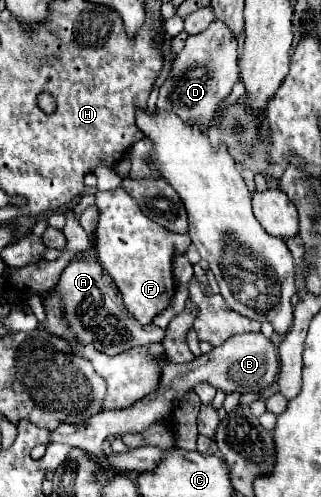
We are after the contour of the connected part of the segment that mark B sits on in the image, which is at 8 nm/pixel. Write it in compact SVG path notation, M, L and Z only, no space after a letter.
M242 334L242 336L228 338L224 344L220 344L212 352L202 354L188 364L160 362L160 366L162 366L162 376L160 376L158 390L154 390L152 394L148 394L146 398L138 400L136 404L132 404L128 408L102 410L100 414L88 418L80 426L60 424L56 430L50 432L50 442L78 446L78 448L84 448L88 452L102 456L104 454L102 442L108 434L142 433L146 432L152 424L156 424L160 420L168 420L174 414L174 410L178 408L180 398L186 392L194 390L200 382L206 382L206 384L214 386L216 390L222 390L224 394L232 394L232 392L248 394L248 392L258 392L262 388L268 388L278 374L278 354L276 354L276 346L262 334Z

